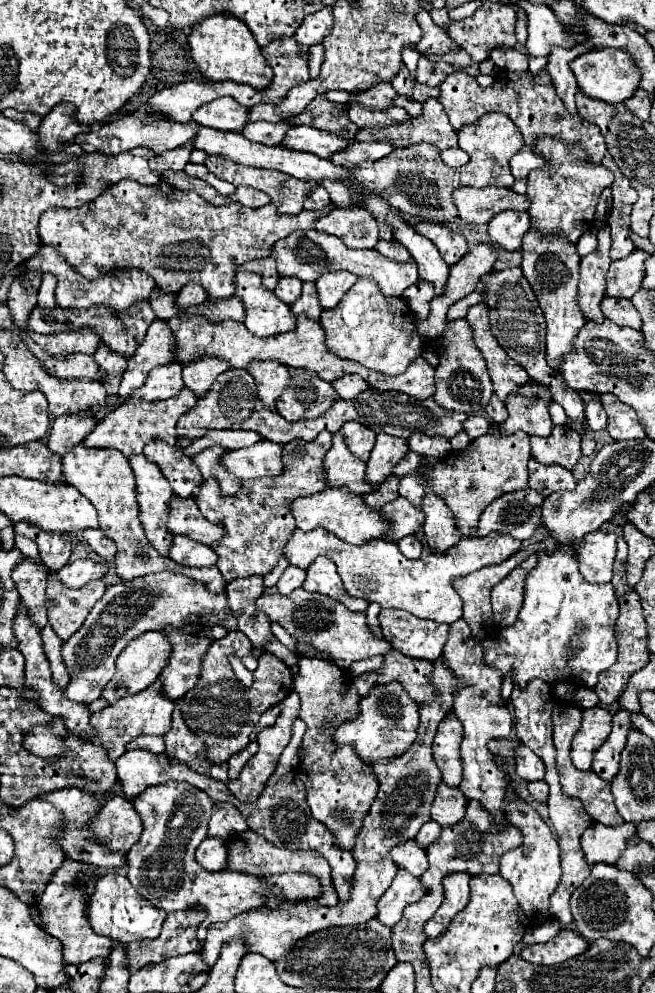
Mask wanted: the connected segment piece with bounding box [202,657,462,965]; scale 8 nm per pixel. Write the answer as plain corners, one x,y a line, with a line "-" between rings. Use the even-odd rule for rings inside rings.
442,657
434,661
434,671
432,671
430,683
438,697
430,703
420,705
420,717
424,717
424,721
420,721
416,741
410,745
410,749
404,755
400,755
396,759
386,759
386,761
374,763
374,771
380,781
380,789
372,803
370,813
364,819
364,827
358,835
356,847
352,849
352,855
356,859
356,871
354,871
350,899
338,901
334,907
318,905
316,901
300,901
296,905
282,905
276,909
258,907
252,911
244,911
226,923
212,923
208,927
208,937
202,947
202,957
208,965
216,963
216,959
220,955
220,947
232,937
244,939
252,953
260,953
260,955
268,957
270,961
274,961
274,959
280,959
280,955
284,955
284,951
290,947
290,943
296,943
296,939
302,939
304,935
308,935
312,931
320,931
320,929
328,929
328,927
342,927
342,925
360,925
378,915
376,913
378,901
384,895
384,891
390,887
390,883
398,871
398,865
392,863
390,849
402,841
414,839
416,833
420,831
420,827
426,821
430,821
430,805
436,797
436,787
442,783
440,769
436,767
436,763
432,759
432,741
434,741
438,723
452,711
454,693
462,689
462,683
452,675
452,671
448,671

